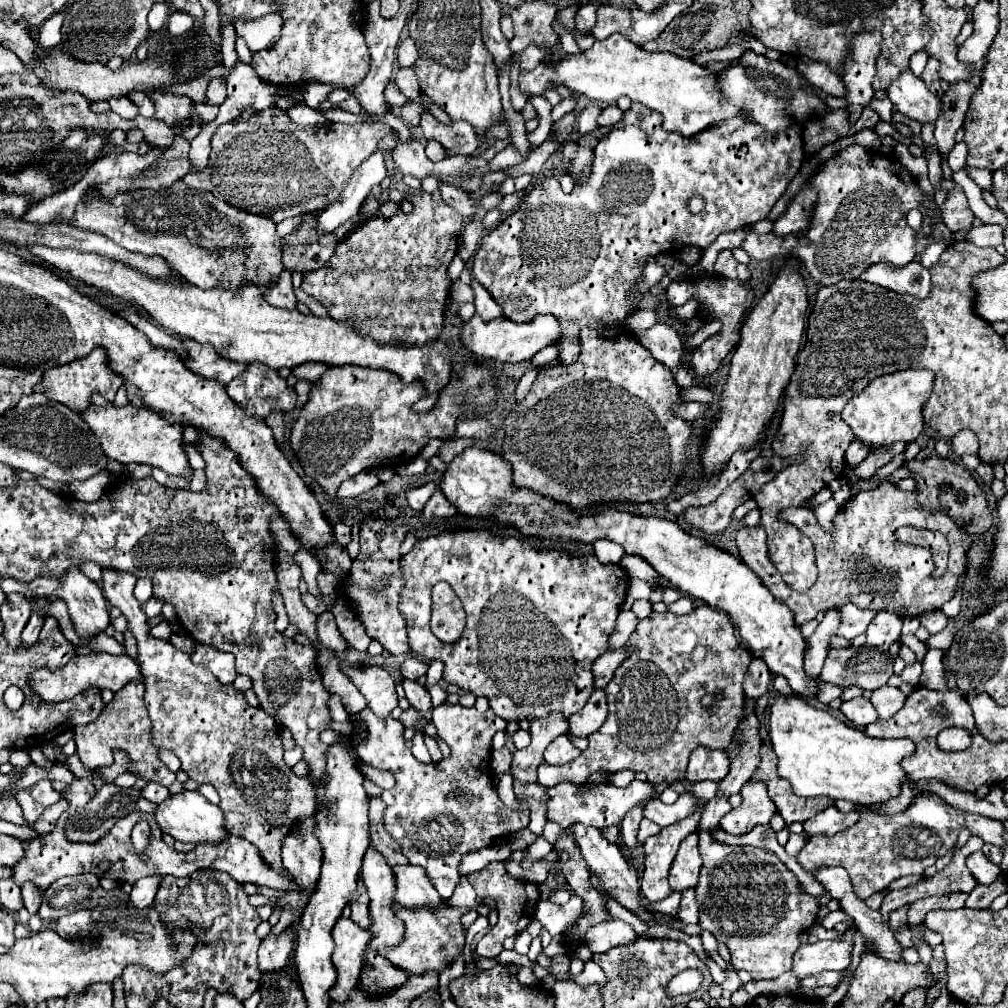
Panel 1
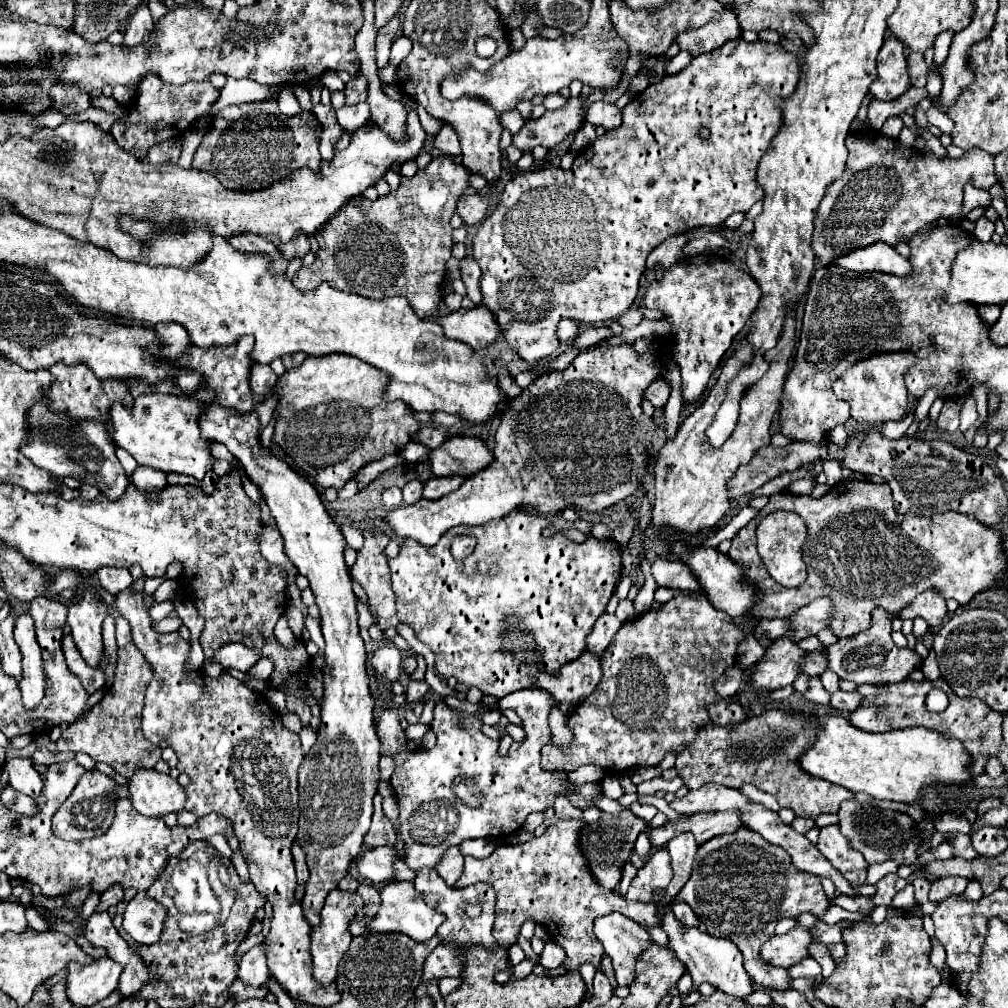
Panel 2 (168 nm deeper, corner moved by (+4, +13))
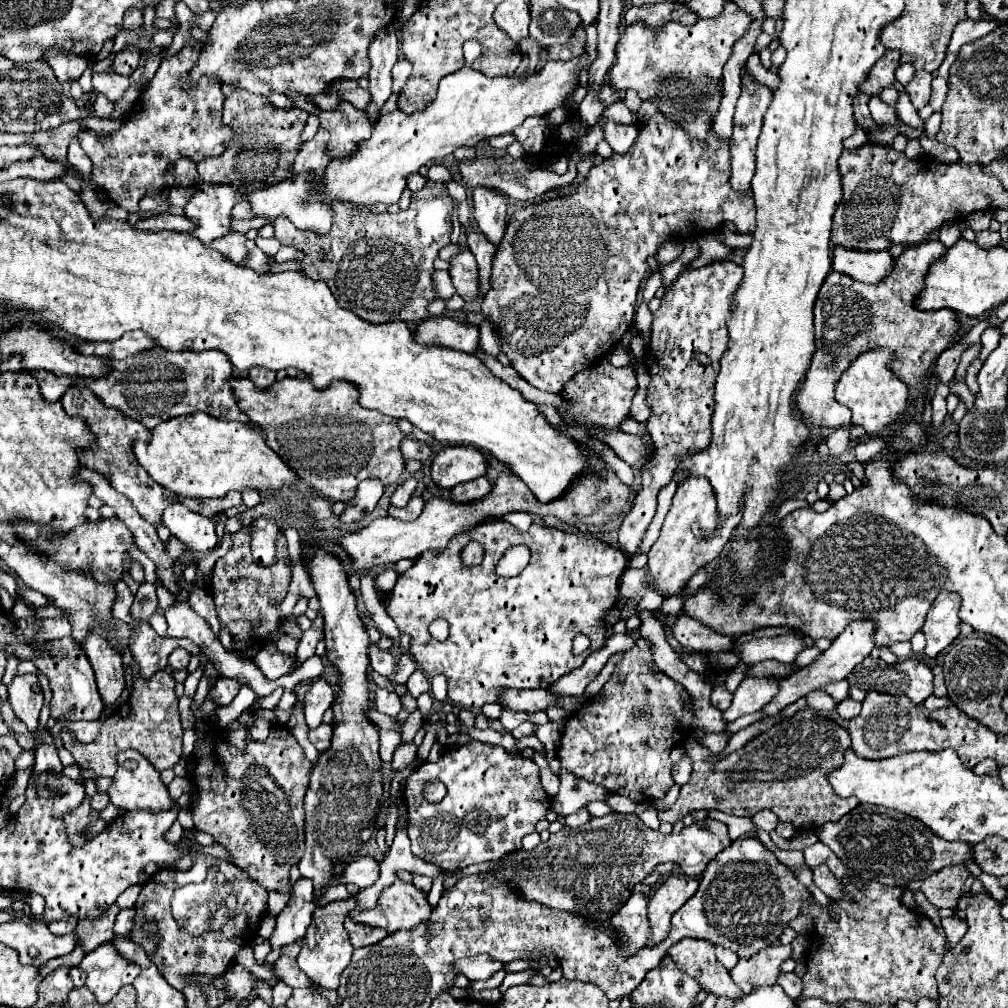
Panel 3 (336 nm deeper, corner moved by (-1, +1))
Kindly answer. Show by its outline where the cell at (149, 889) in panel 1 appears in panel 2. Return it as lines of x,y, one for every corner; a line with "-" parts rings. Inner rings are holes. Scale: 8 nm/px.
119,884
111,886
109,890
105,890
101,894
101,904
97,906
97,910
109,910
109,906
117,906
123,900
123,894
125,894
123,886
119,886

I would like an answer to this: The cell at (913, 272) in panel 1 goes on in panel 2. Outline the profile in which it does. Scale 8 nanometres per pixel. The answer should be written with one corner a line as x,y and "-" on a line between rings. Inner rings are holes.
875,242
875,246
869,246
867,250
855,250
855,254
839,258
837,264
853,272
885,272
895,276
913,274
911,262
897,254
895,248
883,246
883,242

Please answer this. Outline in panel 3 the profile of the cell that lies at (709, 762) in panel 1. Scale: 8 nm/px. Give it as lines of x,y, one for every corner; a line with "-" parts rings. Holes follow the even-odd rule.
804,708
792,718
772,726
720,762
706,762
712,752
700,746
698,740
690,740
684,746
694,762
690,780
682,786
676,804
670,810
658,811
658,818
676,824
700,808
748,818
760,810
770,810
778,820
790,822
796,830
816,830
824,822
840,820
859,804
856,797
840,798
832,786
828,786
828,772
844,764
848,746
848,730
826,716
818,716
812,708

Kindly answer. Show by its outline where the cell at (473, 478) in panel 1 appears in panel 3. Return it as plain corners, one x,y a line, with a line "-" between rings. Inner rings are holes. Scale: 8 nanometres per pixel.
448,446
436,454
430,466
432,480
446,490
456,484
476,480
486,474
486,458
476,448
468,446

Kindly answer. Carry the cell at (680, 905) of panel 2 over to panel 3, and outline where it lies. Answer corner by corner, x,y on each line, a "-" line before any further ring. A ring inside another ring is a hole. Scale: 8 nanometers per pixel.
684,938
676,946
672,946
666,952
668,958
674,960
674,964
692,976
704,990
730,998
732,1002
742,998
740,988
732,982
728,970
718,962
714,956
712,942
700,942
694,938

